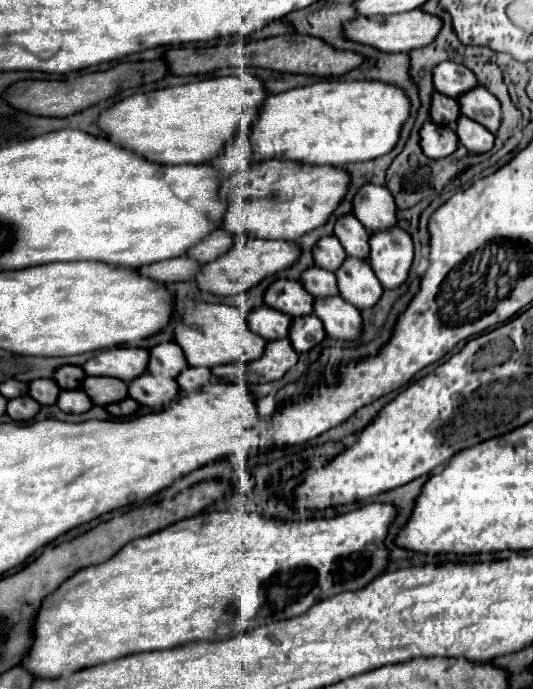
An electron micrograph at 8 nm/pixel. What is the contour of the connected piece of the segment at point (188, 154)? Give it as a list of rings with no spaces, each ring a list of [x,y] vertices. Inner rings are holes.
[[[221,76],[201,82],[133,94],[99,116],[99,126],[115,144],[135,148],[159,164],[201,164],[215,160],[237,136],[247,138],[269,92],[257,76]]]

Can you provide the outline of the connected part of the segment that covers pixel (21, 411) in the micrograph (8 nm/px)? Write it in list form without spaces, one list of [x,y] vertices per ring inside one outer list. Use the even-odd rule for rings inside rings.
[[[19,396],[15,400],[9,400],[7,404],[7,414],[15,420],[15,422],[27,422],[33,420],[35,414],[39,412],[41,404],[31,400],[31,396]]]

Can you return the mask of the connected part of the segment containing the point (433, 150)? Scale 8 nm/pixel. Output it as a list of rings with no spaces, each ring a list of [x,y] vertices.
[[[427,120],[421,128],[421,148],[427,158],[433,158],[433,160],[447,158],[459,148],[459,138],[453,128],[447,126],[439,132],[439,126]]]

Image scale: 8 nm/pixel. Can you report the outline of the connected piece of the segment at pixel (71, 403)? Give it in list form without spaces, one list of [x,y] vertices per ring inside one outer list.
[[[63,390],[63,392],[59,394],[57,406],[59,406],[63,412],[81,414],[81,412],[87,412],[93,404],[91,404],[91,400],[87,400],[87,394],[85,394],[83,390]]]

